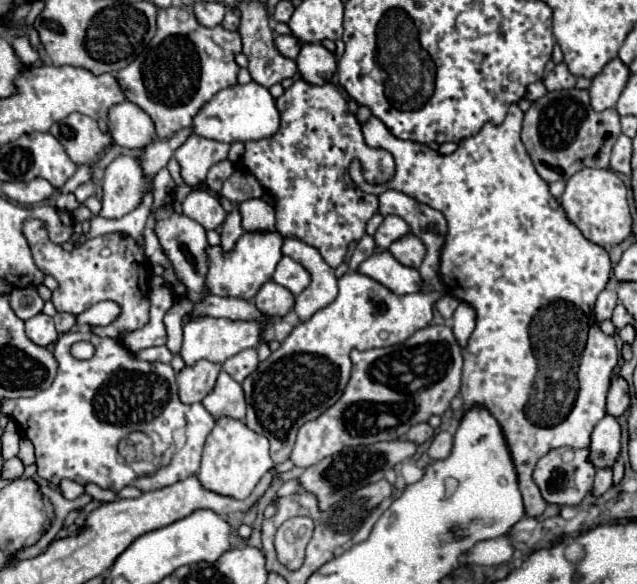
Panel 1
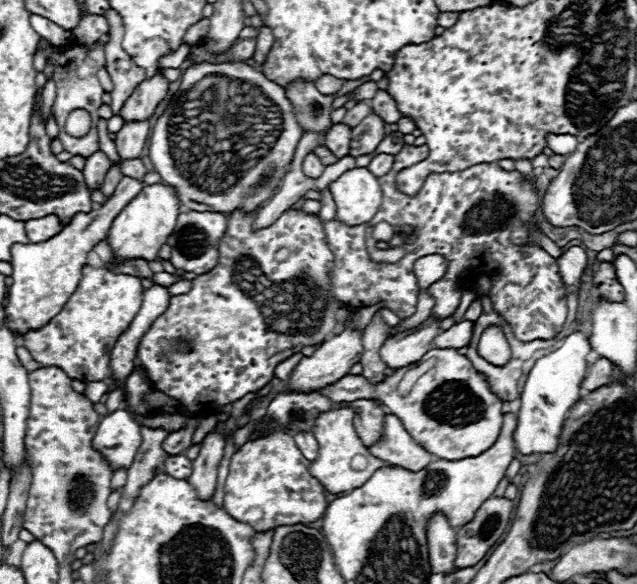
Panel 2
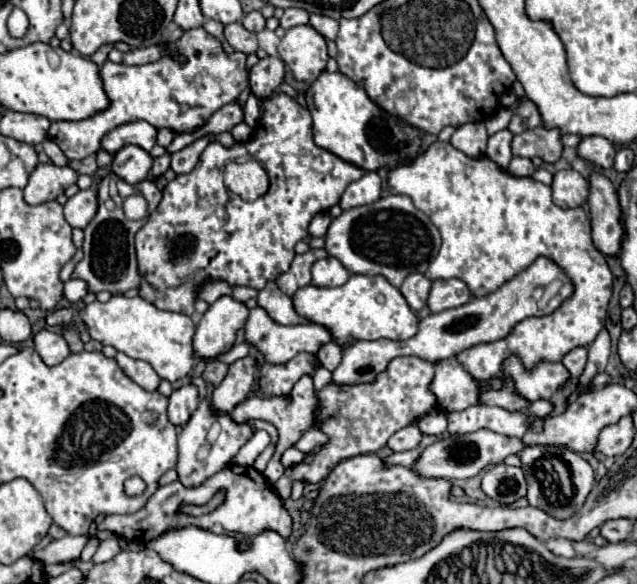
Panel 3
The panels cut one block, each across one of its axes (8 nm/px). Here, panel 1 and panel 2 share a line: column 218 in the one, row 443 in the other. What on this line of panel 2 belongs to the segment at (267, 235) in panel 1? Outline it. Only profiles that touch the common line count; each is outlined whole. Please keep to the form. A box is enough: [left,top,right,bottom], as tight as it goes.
[224,434,326,532]

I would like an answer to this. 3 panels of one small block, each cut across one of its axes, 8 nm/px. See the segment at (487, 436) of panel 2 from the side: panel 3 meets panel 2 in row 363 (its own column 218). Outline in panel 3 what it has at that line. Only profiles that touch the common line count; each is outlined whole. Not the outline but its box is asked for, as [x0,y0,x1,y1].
[178,400,254,486]

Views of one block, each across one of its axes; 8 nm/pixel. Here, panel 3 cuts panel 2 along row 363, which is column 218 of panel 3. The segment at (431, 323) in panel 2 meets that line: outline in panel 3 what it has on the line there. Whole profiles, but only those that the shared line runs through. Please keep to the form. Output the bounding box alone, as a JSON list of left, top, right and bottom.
[210,356,256,414]

